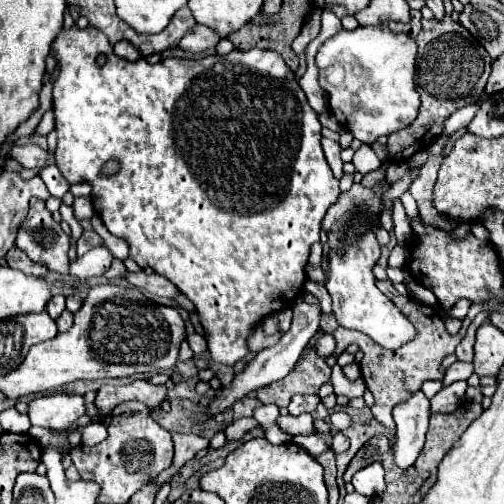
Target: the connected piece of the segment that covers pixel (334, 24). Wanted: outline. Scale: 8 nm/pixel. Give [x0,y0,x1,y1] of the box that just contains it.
[318,12,340,42]

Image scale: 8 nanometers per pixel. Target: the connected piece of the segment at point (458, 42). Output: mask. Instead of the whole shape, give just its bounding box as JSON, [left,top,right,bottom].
[388,16,492,162]

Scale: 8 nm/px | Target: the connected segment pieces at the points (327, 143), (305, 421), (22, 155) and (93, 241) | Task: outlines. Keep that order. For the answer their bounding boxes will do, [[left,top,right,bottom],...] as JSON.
[[322,138,344,180],[276,414,314,436],[10,144,54,168],[78,230,102,256]]

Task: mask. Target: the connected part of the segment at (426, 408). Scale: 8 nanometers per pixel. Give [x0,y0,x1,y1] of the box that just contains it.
[392,390,430,470]

